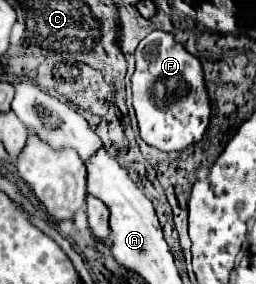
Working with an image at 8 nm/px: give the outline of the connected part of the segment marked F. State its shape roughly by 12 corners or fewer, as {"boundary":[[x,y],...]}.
{"boundary":[[171,33],[137,45],[141,139],[199,141],[211,117],[201,63]]}

